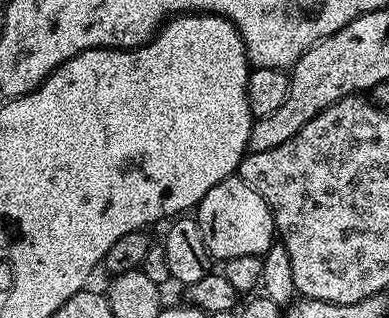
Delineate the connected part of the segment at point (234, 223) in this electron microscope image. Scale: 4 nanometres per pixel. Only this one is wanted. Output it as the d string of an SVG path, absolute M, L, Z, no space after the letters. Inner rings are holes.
M237 176L221 180L221 184L213 184L213 188L205 192L205 196L197 207L197 221L201 240L205 242L205 248L212 259L226 260L233 256L263 256L270 248L271 241L276 241L277 238L275 221L269 204L265 204L265 200L261 200L261 196L257 196L257 192L253 192L253 188L249 188L249 184L245 184L245 180Z

